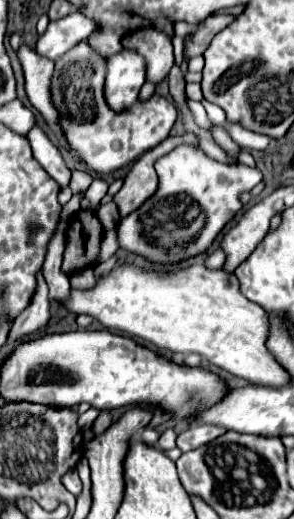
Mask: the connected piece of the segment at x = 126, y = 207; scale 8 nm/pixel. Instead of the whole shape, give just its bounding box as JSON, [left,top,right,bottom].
[113,135,198,217]

